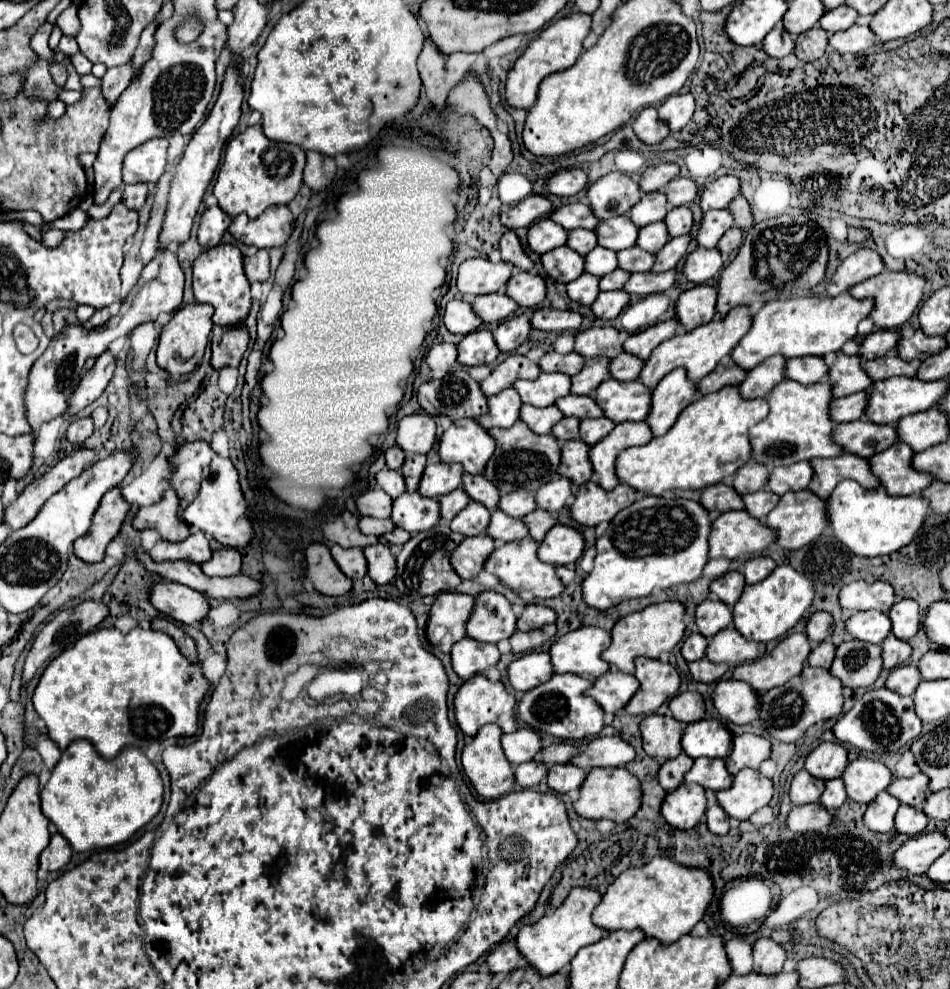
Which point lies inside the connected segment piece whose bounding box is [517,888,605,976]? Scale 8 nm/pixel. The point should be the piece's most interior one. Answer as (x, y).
(551, 943)

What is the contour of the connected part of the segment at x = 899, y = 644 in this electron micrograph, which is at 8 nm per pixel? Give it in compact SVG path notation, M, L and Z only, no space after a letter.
M893 634L887 636L887 640L883 640L881 644L883 648L883 668L891 670L895 666L901 666L909 656L911 656L911 646L905 640L895 638Z

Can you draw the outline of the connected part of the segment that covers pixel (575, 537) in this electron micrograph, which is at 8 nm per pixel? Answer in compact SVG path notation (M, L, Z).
M555 524L549 530L549 536L545 536L545 540L541 542L537 556L543 562L549 564L575 564L585 550L585 540L583 534L571 526L561 526Z

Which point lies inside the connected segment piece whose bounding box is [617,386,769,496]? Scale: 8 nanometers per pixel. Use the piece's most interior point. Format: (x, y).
(710, 441)

